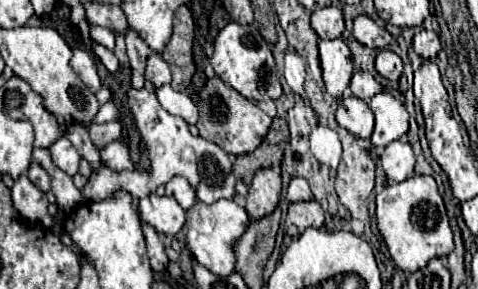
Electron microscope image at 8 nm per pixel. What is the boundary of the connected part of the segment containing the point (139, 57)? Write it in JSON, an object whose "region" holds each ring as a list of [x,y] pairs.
{"region":[[[129,26],[127,28],[127,34],[125,34],[125,40],[127,40],[127,56],[129,56],[129,62],[131,62],[131,68],[133,68],[133,86],[135,88],[143,88],[143,66],[145,66],[145,58],[151,56],[153,52],[145,46],[145,42],[139,38],[139,34]]]}

